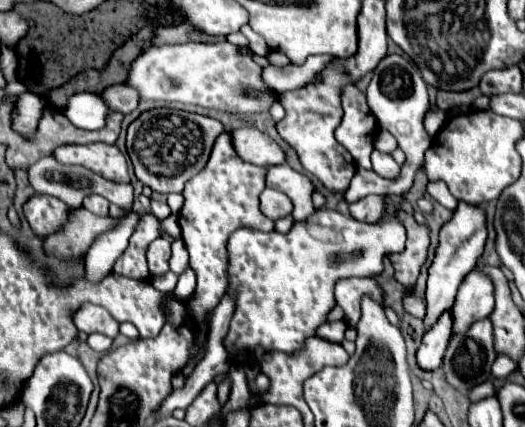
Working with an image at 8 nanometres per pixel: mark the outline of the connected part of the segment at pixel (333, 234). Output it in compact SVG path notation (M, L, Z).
M386 199L384 217L378 225L366 225L354 221L352 217L344 217L338 211L318 209L306 223L294 223L292 229L282 235L278 231L260 233L250 229L238 229L232 233L228 241L230 267L228 267L228 293L236 299L236 311L230 323L230 331L226 335L226 349L236 363L246 363L252 357L252 349L262 345L266 351L284 351L294 353L304 345L304 339L314 335L316 327L326 321L326 313L336 305L334 299L334 283L344 277L370 277L380 273L382 257L388 253L398 253L404 249L406 229L398 223L396 209Z

